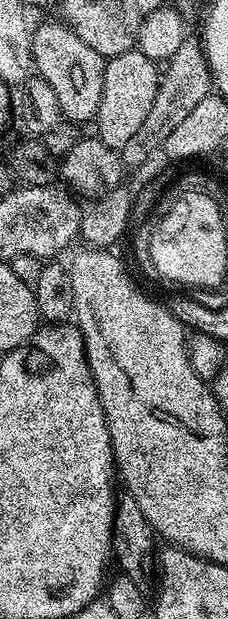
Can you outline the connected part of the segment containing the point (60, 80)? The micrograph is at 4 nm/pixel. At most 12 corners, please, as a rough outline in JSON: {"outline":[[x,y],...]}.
{"outline":[[63,21],[31,31],[35,73],[61,115],[91,123],[105,55]]}

